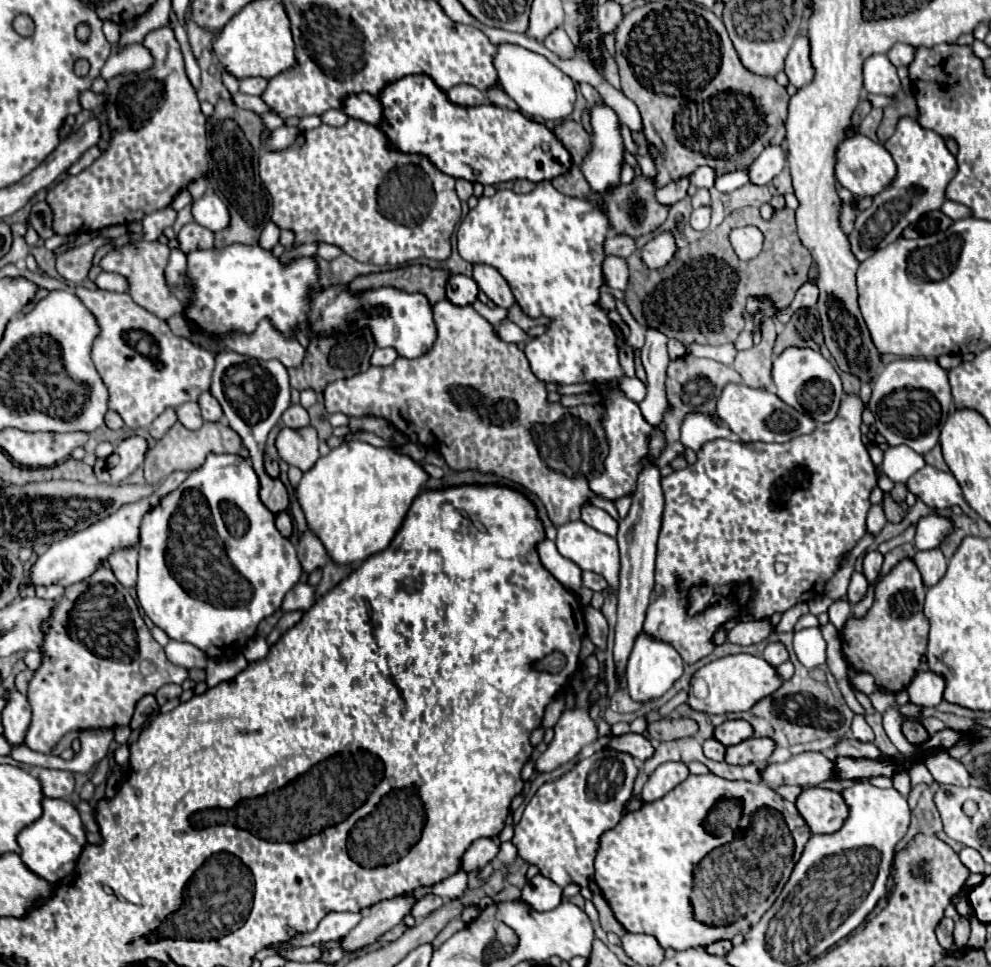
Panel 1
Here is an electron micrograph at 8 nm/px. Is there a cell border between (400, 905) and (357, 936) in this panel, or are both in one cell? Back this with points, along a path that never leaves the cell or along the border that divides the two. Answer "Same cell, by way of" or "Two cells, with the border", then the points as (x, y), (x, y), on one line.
Same cell, by way of (378, 917)

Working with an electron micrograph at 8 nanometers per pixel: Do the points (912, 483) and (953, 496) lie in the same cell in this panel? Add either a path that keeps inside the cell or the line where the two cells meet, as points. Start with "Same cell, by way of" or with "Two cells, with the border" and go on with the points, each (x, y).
Same cell, by way of (925, 485)

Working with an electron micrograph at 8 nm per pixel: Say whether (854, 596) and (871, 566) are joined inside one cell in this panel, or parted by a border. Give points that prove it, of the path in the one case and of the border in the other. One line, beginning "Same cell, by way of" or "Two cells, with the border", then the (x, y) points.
Two cells, with the border (862, 572), (865, 575), (865, 578), (867, 578), (867, 580), (869, 581), (869, 584), (871, 586)

